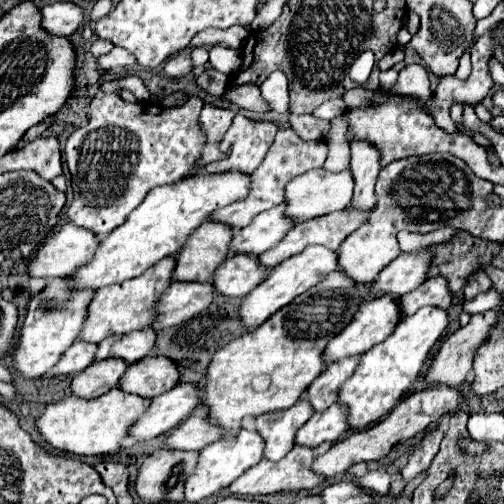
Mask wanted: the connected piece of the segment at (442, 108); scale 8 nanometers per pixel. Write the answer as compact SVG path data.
M488 30L472 48L472 74L468 80L458 80L456 76L446 76L440 80L434 102L428 104L428 108L434 114L436 126L444 128L446 132L456 132L456 124L452 122L448 108L452 102L470 102L478 104L492 88L492 78L488 72L488 58L494 54L492 42L490 42L492 30Z

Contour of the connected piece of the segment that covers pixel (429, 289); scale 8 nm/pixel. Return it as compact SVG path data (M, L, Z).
M434 276L428 278L420 288L408 292L408 296L402 296L400 308L404 316L410 316L422 306L448 308L450 302L452 302L452 292L448 288L448 280L444 276Z

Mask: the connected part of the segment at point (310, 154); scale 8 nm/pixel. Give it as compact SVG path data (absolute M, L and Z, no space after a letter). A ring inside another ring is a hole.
M280 128L278 134L276 134L274 144L270 146L270 150L268 150L268 154L264 158L264 162L260 164L260 168L256 168L256 172L252 172L250 194L244 200L234 202L228 208L220 208L220 212L214 212L212 220L226 222L232 228L244 228L244 226L248 226L254 220L254 216L258 216L260 212L282 204L286 200L284 198L286 184L292 178L296 178L296 176L300 176L300 174L304 174L304 172L308 172L312 168L324 166L326 156L328 156L328 144L324 140L308 140L306 142L292 128Z

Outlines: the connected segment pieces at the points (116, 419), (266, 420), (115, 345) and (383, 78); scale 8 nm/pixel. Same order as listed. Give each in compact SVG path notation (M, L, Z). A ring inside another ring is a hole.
M112 388L110 392L84 400L78 396L68 396L56 404L50 404L44 414L36 420L36 428L42 438L58 450L80 454L80 456L100 456L114 454L122 448L122 440L128 438L130 428L148 410L152 398L142 398L128 394L122 388Z
M300 398L292 408L280 410L280 412L266 412L256 418L256 430L266 440L264 458L278 462L282 456L288 454L288 450L294 446L296 432L308 422L308 418L314 414L312 404L308 404L308 398Z
M136 330L130 334L100 342L96 358L102 360L102 358L114 356L114 358L124 358L128 364L134 364L136 360L142 360L144 356L148 356L154 346L156 346L154 330Z
M390 68L386 72L380 72L380 88L390 90L390 88L394 88L396 80L398 80L398 72L394 68Z

